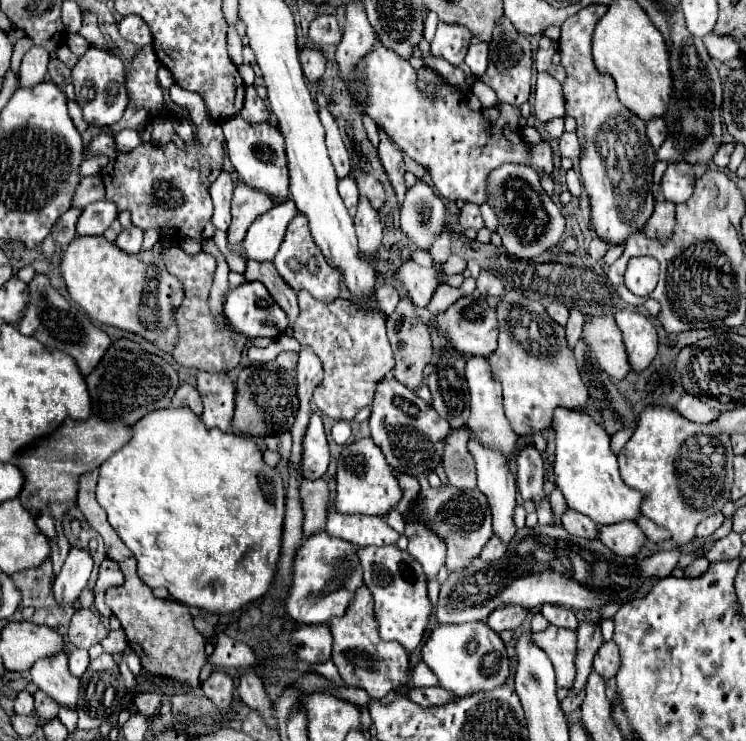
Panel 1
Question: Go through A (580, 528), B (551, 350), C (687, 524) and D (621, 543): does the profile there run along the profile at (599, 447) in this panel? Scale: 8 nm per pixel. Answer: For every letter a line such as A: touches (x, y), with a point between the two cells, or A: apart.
A: touches (584, 514)
B: touches (563, 408)
C: touches (629, 485)
D: touches (617, 522)

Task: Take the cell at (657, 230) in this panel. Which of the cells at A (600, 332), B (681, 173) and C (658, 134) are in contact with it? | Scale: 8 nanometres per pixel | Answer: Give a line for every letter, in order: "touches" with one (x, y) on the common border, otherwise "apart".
A: apart
B: touches (666, 197)
C: apart

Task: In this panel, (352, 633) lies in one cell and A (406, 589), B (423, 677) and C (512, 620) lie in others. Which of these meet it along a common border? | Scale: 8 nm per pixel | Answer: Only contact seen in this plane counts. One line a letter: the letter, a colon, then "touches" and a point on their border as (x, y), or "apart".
A: touches (377, 623)
B: touches (410, 676)
C: apart

